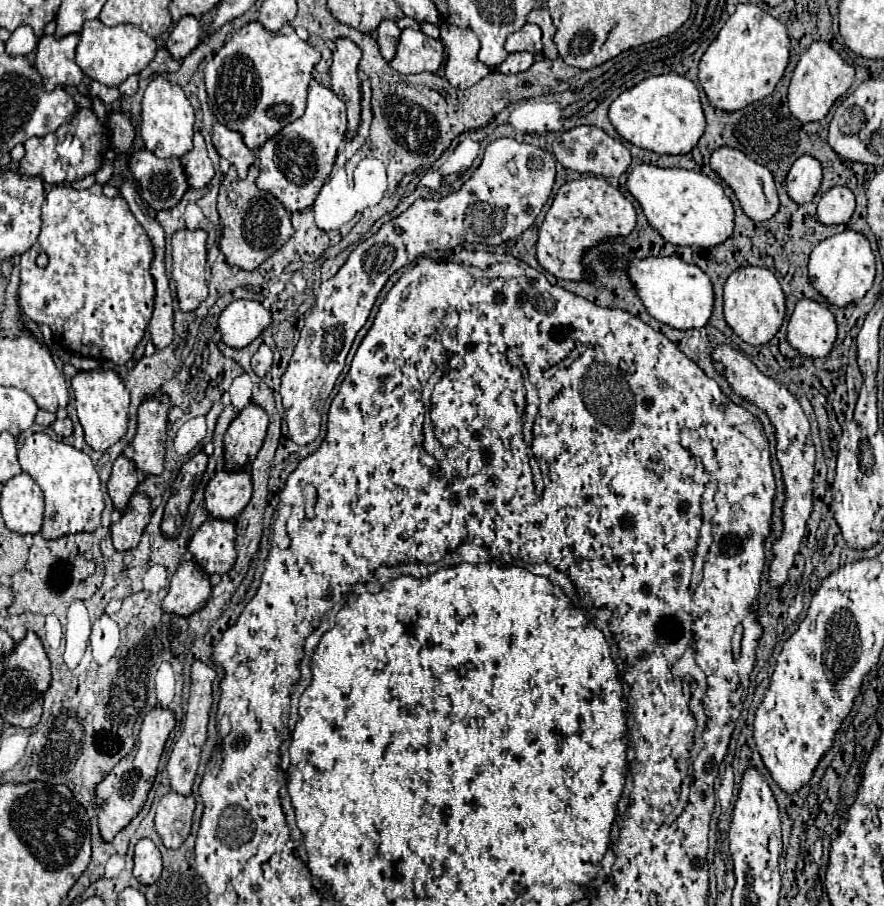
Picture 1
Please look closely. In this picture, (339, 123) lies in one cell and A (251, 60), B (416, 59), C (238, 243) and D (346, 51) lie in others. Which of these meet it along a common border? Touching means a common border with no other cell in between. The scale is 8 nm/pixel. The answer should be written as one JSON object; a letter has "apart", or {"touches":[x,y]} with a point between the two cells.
{"A":{"touches":[292,121]},"B":"apart","C":{"touches":[270,192]},"D":{"touches":[345,109]}}

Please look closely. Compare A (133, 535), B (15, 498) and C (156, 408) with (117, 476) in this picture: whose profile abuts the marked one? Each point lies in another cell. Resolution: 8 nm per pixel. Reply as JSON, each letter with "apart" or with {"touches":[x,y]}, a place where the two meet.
{"A":{"touches":[127,502]},"B":"apart","C":{"touches":[134,463]}}

